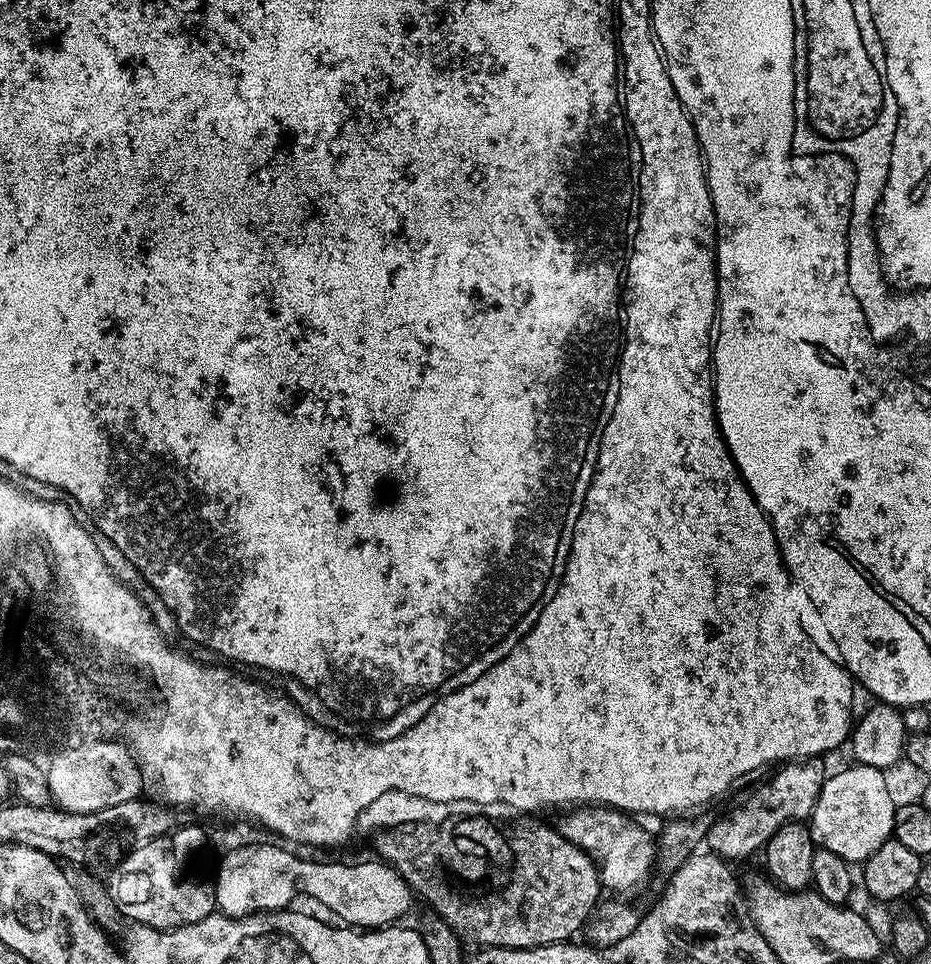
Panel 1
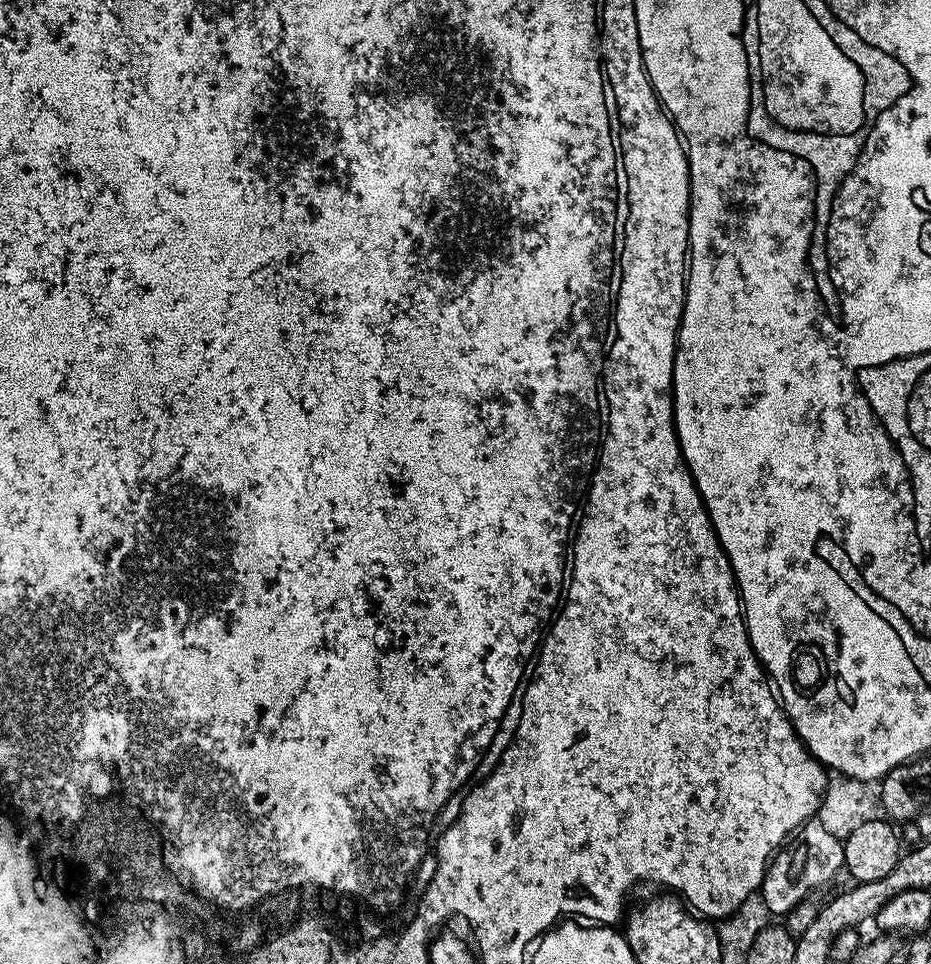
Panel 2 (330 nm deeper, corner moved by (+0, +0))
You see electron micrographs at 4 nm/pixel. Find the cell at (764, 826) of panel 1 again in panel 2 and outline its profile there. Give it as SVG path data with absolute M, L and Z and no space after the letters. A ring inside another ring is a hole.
M818 818L807 820L803 826L772 857L759 893L765 899L771 915L784 918L788 912L804 900L809 899L819 888L824 888L836 875L841 874L844 865L842 840L830 834Z

